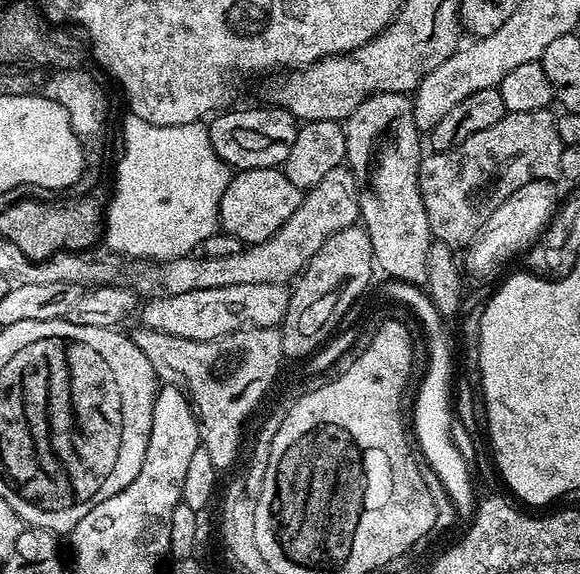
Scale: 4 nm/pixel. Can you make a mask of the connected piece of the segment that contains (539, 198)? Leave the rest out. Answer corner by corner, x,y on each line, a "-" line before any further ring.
535,180
520,186
506,201
490,214
482,229
465,249
466,258
462,264
467,277
476,282
484,282
494,277
502,264
537,243
542,231
552,222
560,204
560,190
553,180

